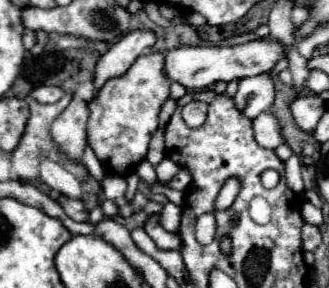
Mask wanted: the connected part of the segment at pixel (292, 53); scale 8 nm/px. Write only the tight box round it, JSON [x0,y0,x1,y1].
[287,44,309,90]

